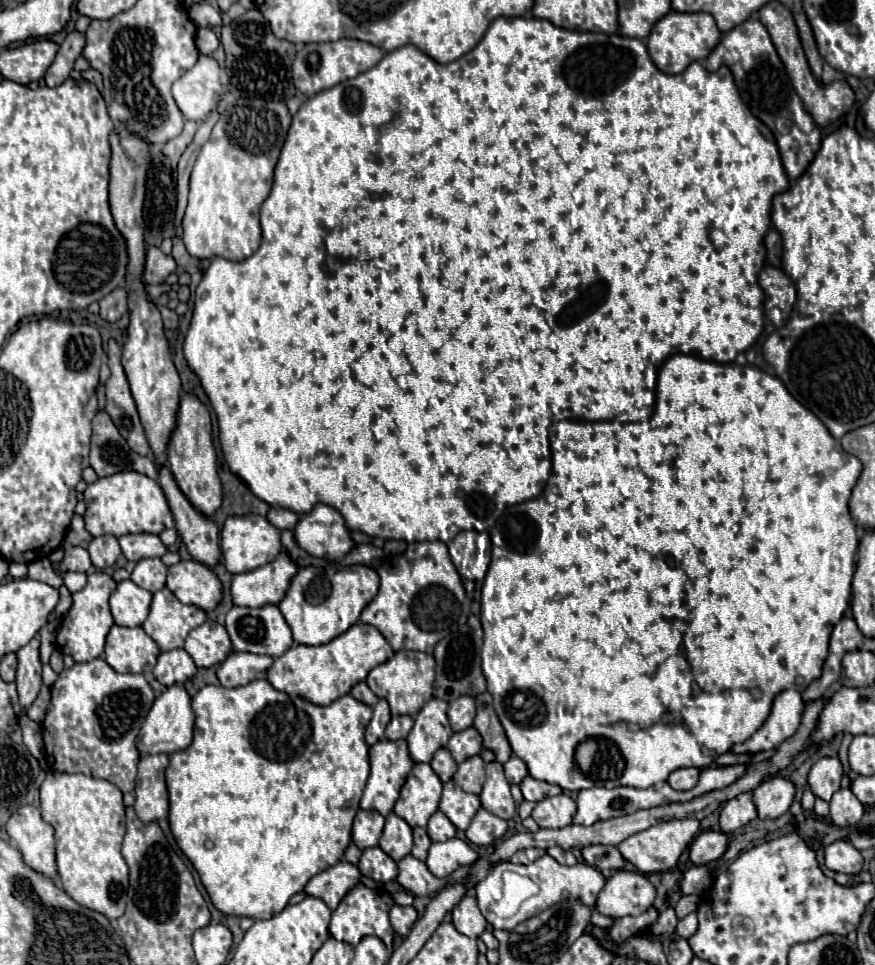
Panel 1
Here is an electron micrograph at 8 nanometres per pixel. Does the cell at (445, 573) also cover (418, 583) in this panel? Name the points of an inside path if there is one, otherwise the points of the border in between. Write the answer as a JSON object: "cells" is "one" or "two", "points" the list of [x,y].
{"cells":"one","points":[[429,574]]}

